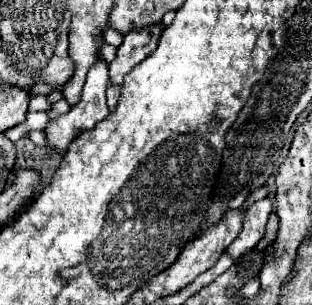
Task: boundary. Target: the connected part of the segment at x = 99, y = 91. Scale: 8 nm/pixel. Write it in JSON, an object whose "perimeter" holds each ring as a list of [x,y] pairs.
{"perimeter":[[[96,61],[88,71],[88,81],[82,91],[82,101],[70,109],[70,113],[50,121],[44,129],[46,141],[54,153],[64,153],[68,145],[84,131],[96,127],[108,117],[106,105],[106,85],[108,85],[108,65],[106,61]]]}

